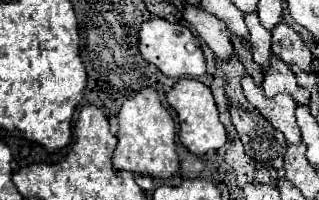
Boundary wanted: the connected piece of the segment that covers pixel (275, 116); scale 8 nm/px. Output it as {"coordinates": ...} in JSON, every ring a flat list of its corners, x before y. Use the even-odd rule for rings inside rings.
{"coordinates":[[244,74,242,80,242,90,246,100,258,108,258,112,276,128,280,130,288,142,302,142,300,138,300,128,296,124,296,116,294,116,294,106,296,102,292,100,290,94,276,94,274,98,264,96,262,88,252,80,250,74]]}

